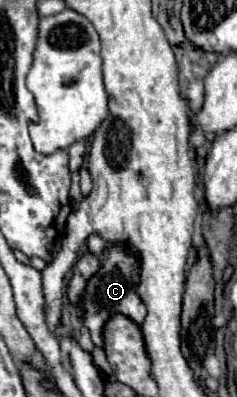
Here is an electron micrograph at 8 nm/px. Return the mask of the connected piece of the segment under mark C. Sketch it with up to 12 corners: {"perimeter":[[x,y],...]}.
{"perimeter":[[108,243],[80,295],[82,325],[104,347],[114,313],[138,327],[146,305],[136,291],[140,257]]}

